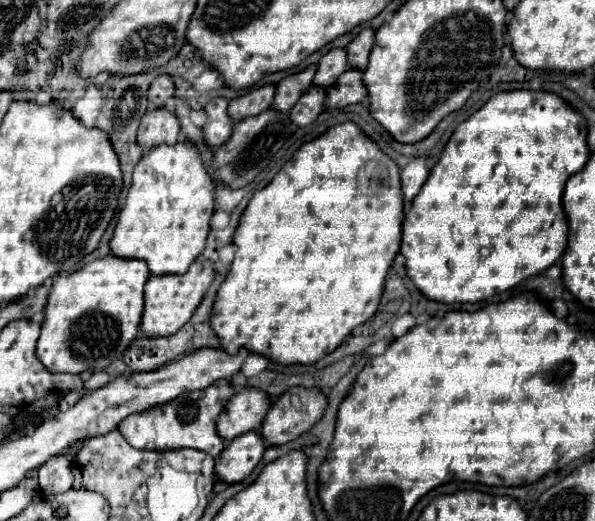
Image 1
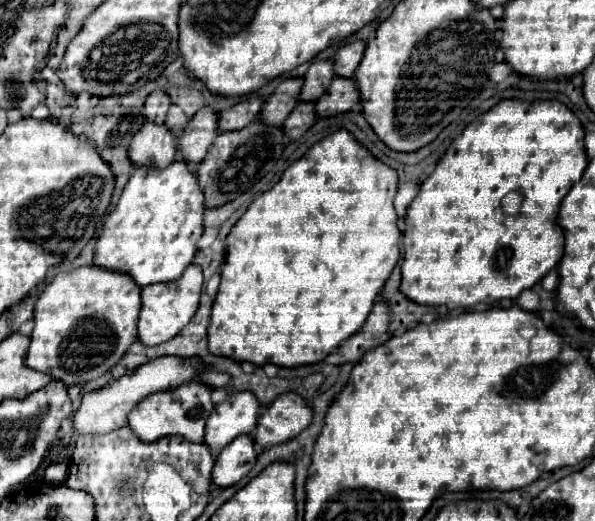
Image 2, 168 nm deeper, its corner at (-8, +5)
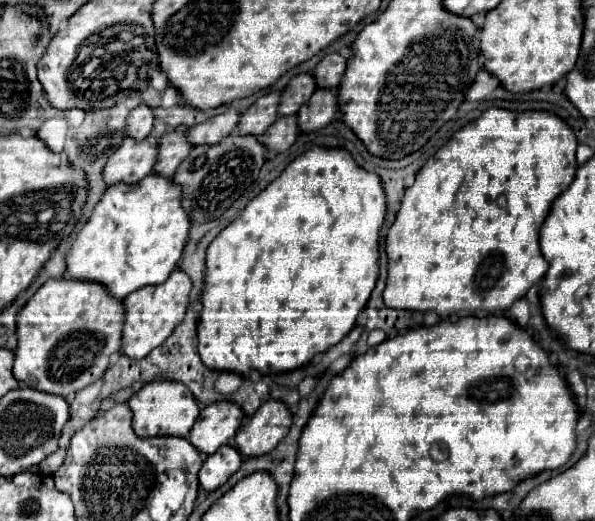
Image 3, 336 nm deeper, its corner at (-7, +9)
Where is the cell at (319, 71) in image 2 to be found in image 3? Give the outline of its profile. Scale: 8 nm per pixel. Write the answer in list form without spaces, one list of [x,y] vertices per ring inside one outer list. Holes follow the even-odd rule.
[[[297,74],[283,90],[281,94],[281,104],[279,104],[279,116],[291,116],[297,114],[299,108],[303,106],[303,102],[307,102],[307,98],[311,98],[311,94],[315,92],[315,82],[311,74]]]

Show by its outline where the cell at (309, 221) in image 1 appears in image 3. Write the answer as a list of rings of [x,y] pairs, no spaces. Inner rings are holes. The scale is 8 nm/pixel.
[[[311,148],[299,158],[295,158],[259,196],[255,196],[247,208],[241,212],[239,218],[235,218],[227,228],[223,228],[217,238],[209,244],[207,256],[205,256],[205,286],[201,290],[201,304],[203,310],[199,314],[199,326],[197,326],[197,350],[201,356],[201,362],[217,372],[235,372],[247,378],[253,370],[259,374],[277,374],[277,372],[289,372],[297,370],[305,364],[309,364],[317,354],[327,352],[331,346],[341,342],[347,332],[355,326],[355,320],[363,306],[367,304],[371,290],[377,282],[379,272],[379,230],[385,220],[385,192],[381,186],[381,180],[377,174],[371,174],[363,168],[359,168],[351,154],[347,150],[337,148]]]

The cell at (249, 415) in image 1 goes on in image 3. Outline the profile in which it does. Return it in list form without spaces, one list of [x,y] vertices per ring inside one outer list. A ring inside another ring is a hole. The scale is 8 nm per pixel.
[[[215,402],[201,410],[187,440],[201,454],[215,454],[221,446],[231,444],[235,430],[241,426],[243,412],[233,402]]]

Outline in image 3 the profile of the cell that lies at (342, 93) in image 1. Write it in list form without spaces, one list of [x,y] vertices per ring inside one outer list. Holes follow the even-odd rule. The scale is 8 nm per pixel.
[[[315,90],[307,104],[297,112],[297,124],[303,134],[325,128],[337,116],[337,94],[335,90]]]

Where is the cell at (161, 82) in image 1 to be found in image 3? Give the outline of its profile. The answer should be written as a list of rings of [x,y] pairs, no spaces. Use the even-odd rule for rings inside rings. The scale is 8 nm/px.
[[[137,106],[129,112],[127,124],[125,124],[125,136],[135,140],[145,140],[153,128],[153,110],[149,106]]]

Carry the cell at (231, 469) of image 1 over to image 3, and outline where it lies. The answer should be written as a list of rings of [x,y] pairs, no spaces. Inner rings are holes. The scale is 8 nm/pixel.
[[[221,446],[213,456],[207,456],[203,460],[203,466],[199,470],[199,486],[207,492],[217,490],[223,486],[231,474],[235,474],[241,466],[239,454],[235,454],[235,448]]]

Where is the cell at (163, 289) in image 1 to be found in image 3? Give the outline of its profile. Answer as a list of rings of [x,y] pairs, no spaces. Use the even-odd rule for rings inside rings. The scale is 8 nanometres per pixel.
[[[175,270],[167,282],[159,286],[145,286],[143,290],[137,290],[135,294],[129,294],[123,300],[125,306],[125,320],[123,320],[123,338],[121,338],[121,354],[127,358],[145,358],[155,346],[165,342],[165,338],[171,334],[171,330],[183,320],[187,304],[189,304],[189,292],[191,292],[191,280],[183,270]]]

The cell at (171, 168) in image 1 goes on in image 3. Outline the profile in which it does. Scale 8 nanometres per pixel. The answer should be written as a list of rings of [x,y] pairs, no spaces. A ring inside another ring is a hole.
[[[149,174],[137,186],[111,186],[97,202],[91,218],[71,242],[65,276],[71,280],[97,282],[117,300],[133,290],[157,286],[175,270],[187,242],[191,222],[179,206],[179,186],[167,178]]]

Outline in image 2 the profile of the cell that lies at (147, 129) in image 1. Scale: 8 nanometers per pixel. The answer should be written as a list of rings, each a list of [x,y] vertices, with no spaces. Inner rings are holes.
[[[144,122],[144,126],[136,132],[130,146],[130,158],[134,164],[148,164],[166,168],[170,162],[176,160],[176,136],[166,124]]]

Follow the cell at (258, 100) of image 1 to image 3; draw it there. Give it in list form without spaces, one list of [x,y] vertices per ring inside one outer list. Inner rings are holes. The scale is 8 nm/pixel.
[[[227,108],[223,114],[209,118],[203,124],[197,124],[187,130],[187,142],[191,146],[201,146],[201,144],[217,144],[225,136],[235,132],[235,126],[239,122],[239,112],[233,108]]]

